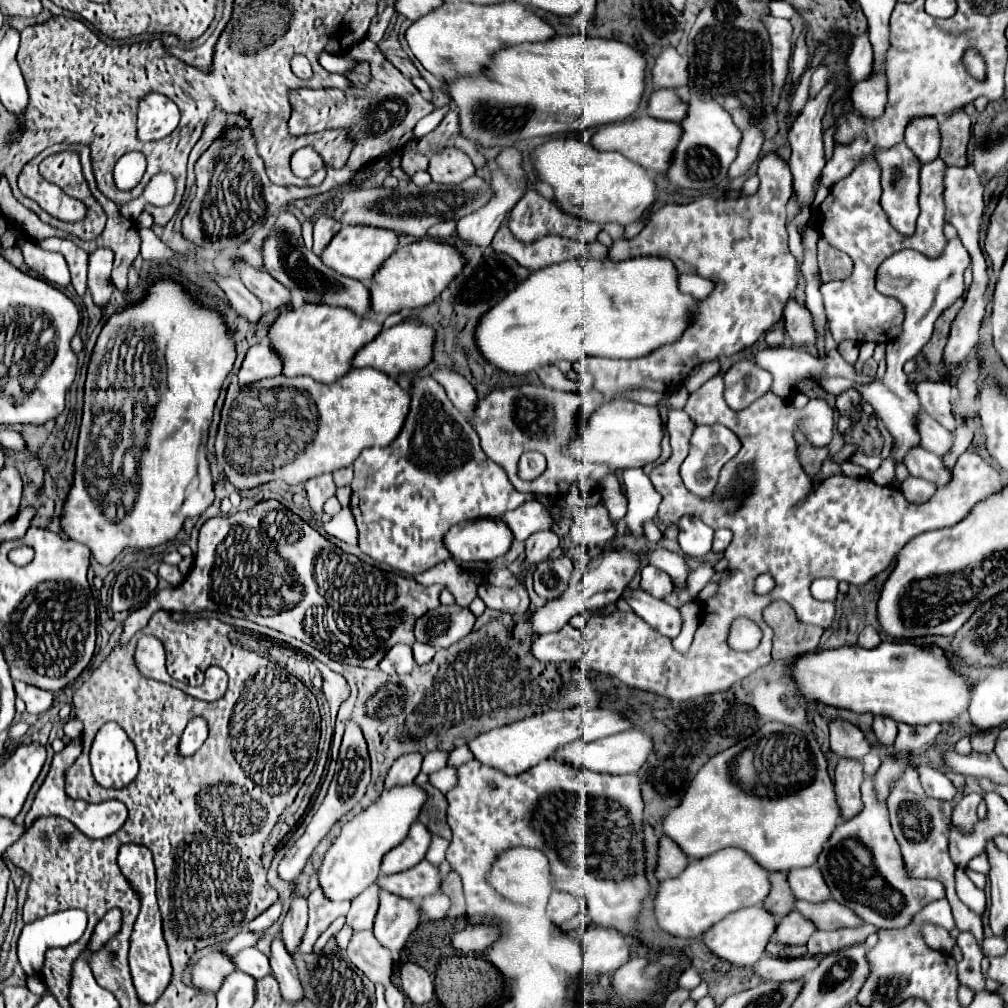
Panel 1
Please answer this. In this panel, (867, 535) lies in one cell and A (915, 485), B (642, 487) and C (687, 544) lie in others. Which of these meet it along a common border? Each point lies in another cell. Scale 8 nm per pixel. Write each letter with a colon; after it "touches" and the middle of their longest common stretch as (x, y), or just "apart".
A: touches (916, 502)
B: touches (657, 491)
C: touches (699, 519)

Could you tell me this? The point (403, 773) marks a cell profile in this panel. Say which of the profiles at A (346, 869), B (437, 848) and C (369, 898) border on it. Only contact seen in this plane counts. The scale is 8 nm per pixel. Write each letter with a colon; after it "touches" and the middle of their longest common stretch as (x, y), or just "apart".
A: touches (399, 784)
B: apart
C: apart

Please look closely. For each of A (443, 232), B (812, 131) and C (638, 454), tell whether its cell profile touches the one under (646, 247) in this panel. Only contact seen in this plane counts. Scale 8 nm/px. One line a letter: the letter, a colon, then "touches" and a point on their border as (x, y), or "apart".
A: apart
B: touches (791, 177)
C: touches (614, 399)

